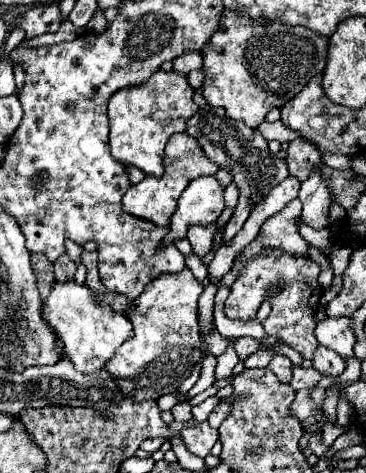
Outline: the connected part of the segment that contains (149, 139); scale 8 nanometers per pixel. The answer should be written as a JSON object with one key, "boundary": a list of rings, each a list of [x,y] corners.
{"boundary":[[[157,70],[143,84],[117,90],[109,98],[109,146],[111,156],[125,166],[135,166],[145,174],[163,174],[163,148],[171,134],[185,132],[187,118],[191,118],[199,106],[193,102],[193,88],[185,74],[175,70]]]}

